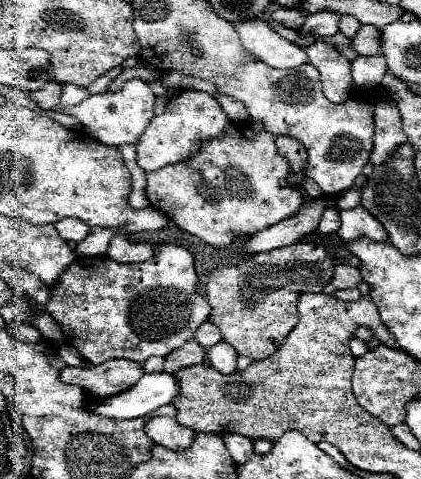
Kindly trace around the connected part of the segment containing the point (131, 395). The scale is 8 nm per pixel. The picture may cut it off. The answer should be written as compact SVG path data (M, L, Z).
M144 373L140 381L120 395L86 401L86 411L108 419L146 417L178 395L178 381L170 373Z

